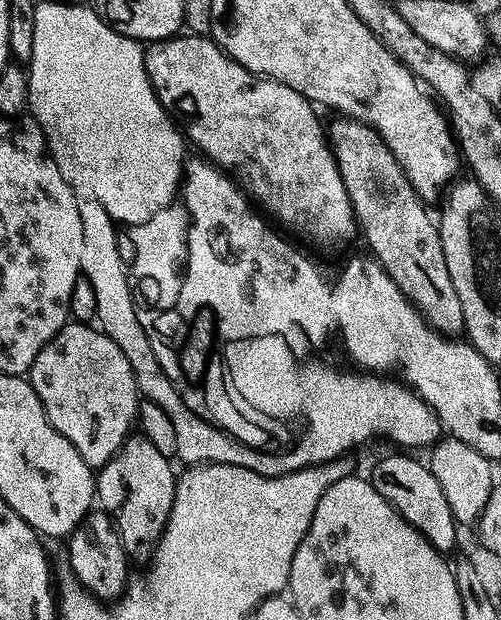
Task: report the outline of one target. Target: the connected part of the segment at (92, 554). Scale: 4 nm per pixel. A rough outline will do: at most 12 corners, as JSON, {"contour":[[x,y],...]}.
{"contour":[[91,511],[68,538],[73,580],[103,603],[127,592],[114,521]]}

